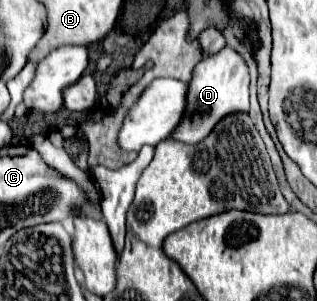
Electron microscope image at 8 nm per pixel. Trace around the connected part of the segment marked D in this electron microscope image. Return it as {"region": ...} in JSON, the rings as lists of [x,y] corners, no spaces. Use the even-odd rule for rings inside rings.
{"region":[[[223,47],[217,55],[209,55],[195,65],[193,77],[187,85],[185,115],[169,137],[181,143],[199,143],[223,117],[239,111],[249,111],[249,71],[245,61],[233,49]]]}

